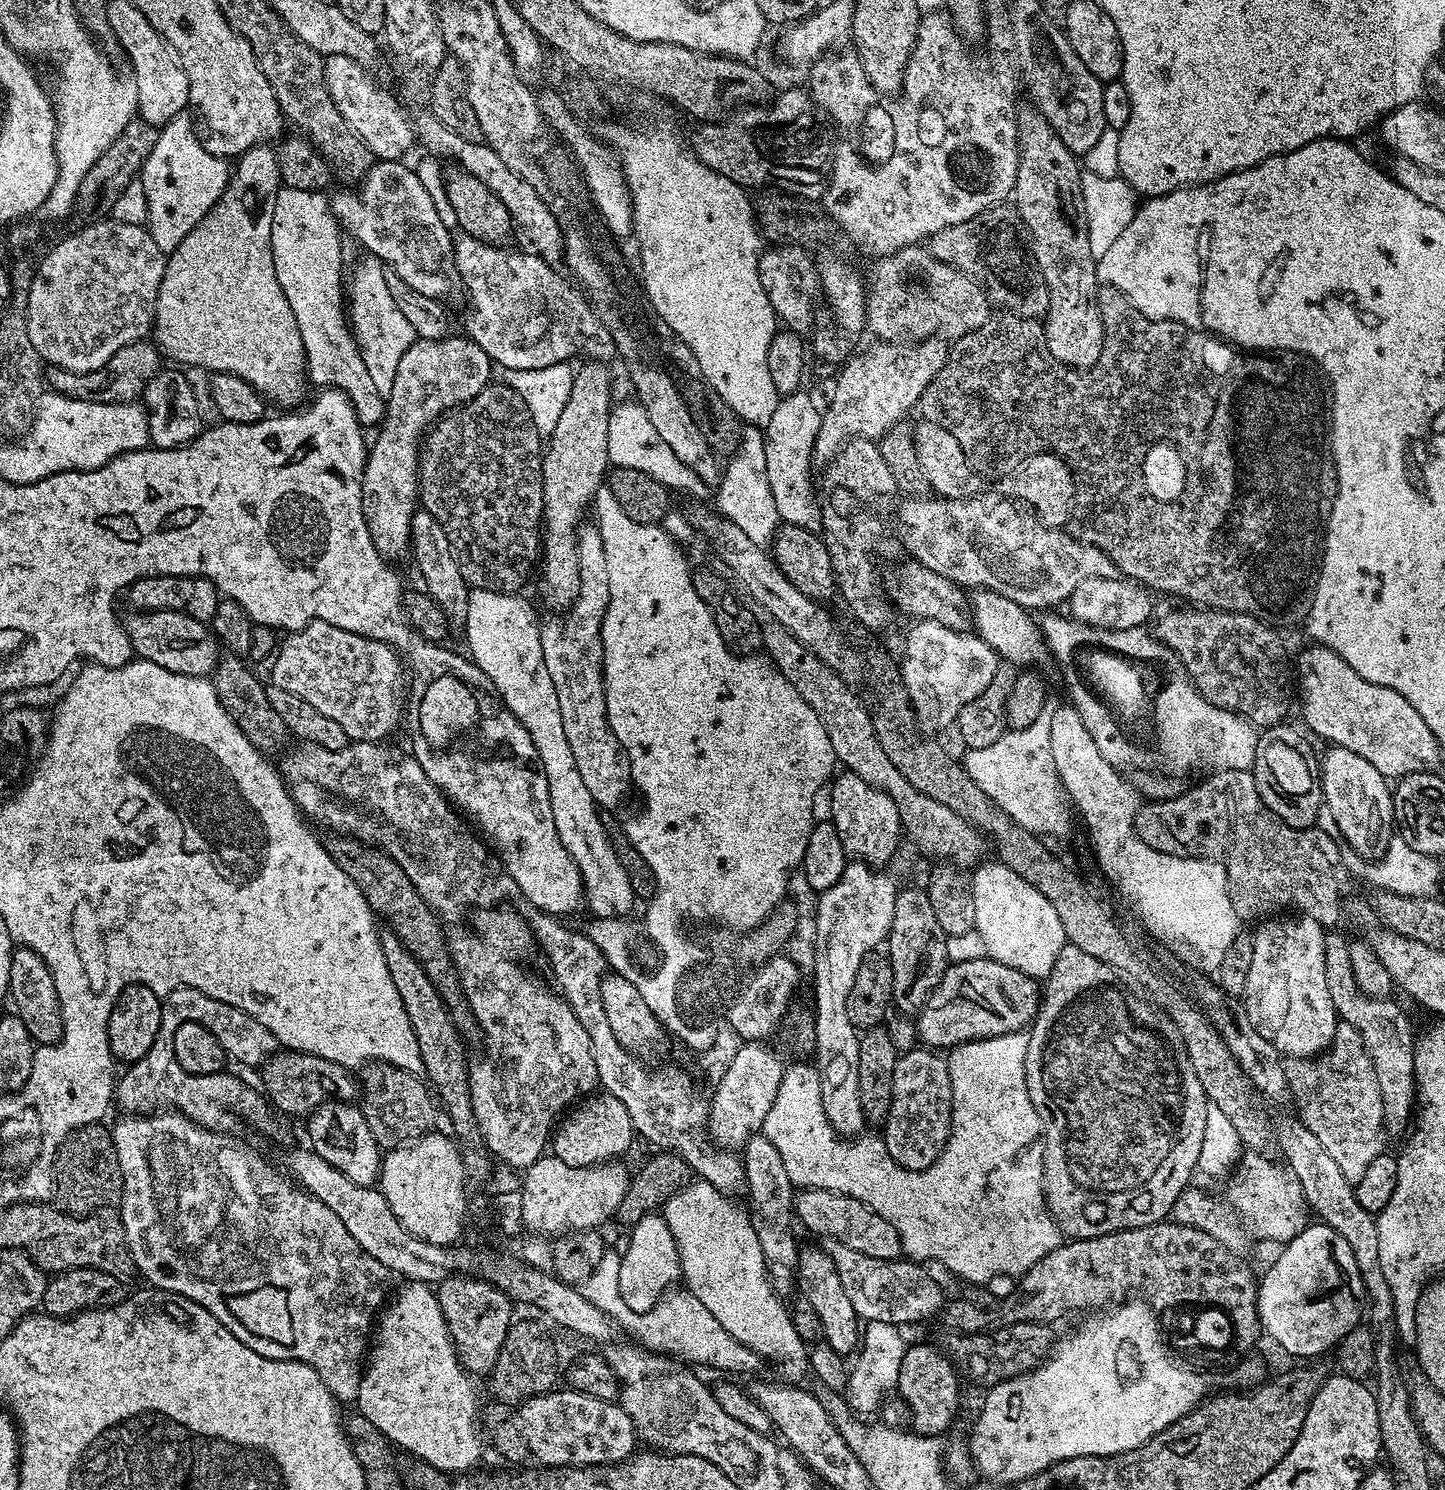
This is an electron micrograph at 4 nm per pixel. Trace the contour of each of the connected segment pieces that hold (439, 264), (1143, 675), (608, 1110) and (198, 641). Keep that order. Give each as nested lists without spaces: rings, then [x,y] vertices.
[[[398,160],[373,163],[372,169],[363,173],[357,192],[352,189],[355,187],[344,186],[341,192],[331,193],[332,212],[336,215],[336,221],[340,223],[341,229],[358,240],[367,253],[380,259],[381,264],[396,272],[398,278],[402,278],[402,282],[410,286],[410,290],[431,300],[443,301],[444,296],[450,295],[458,288],[456,259],[452,253],[454,236],[448,233],[448,228],[444,225],[439,210],[436,209],[436,200],[428,193],[427,186],[406,165],[407,163]]]
[[[1091,649],[1084,665],[1084,674],[1089,685],[1107,702],[1113,715],[1127,729],[1136,727],[1141,720],[1146,724],[1154,719],[1155,700],[1159,697],[1163,682],[1152,664],[1138,663],[1119,654],[1102,649]]]
[[[596,1092],[585,1097],[576,1107],[561,1117],[550,1138],[551,1153],[568,1166],[588,1168],[595,1164],[609,1163],[619,1159],[631,1146],[632,1140],[635,1141],[635,1128],[630,1114],[614,1095]]]
[[[129,611],[122,623],[132,643],[133,653],[139,659],[154,662],[162,670],[183,676],[211,677],[222,655],[221,645],[205,621],[195,620],[181,612]]]

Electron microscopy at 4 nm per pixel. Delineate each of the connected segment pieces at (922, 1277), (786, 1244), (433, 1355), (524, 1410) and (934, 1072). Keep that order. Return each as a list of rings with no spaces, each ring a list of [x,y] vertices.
[[[825,1239],[822,1247],[828,1253],[828,1257],[834,1262],[838,1270],[838,1278],[842,1280],[842,1287],[846,1290],[847,1297],[850,1298],[850,1306],[854,1306],[856,1315],[864,1322],[884,1322],[897,1326],[904,1324],[916,1324],[919,1320],[928,1320],[932,1315],[939,1313],[945,1307],[946,1297],[940,1289],[940,1284],[932,1276],[927,1276],[920,1269],[919,1263],[908,1258],[897,1258],[894,1260],[883,1260],[882,1258],[870,1258],[858,1250],[850,1250],[837,1240]]]
[[[763,1134],[752,1136],[744,1145],[740,1157],[744,1165],[745,1187],[750,1192],[748,1213],[762,1246],[764,1263],[773,1277],[791,1277],[796,1266],[798,1243],[790,1226],[794,1222],[794,1185],[790,1182],[786,1166],[774,1144]]]
[[[417,1280],[401,1285],[400,1293],[393,1300],[391,1297],[379,1317],[370,1359],[360,1378],[355,1407],[360,1407],[357,1408],[359,1415],[374,1422],[374,1426],[378,1426],[378,1430],[382,1430],[384,1437],[397,1449],[405,1448],[410,1455],[416,1456],[412,1458],[417,1461],[430,1465],[438,1472],[467,1473],[477,1467],[475,1464],[480,1460],[480,1440],[482,1444],[473,1377],[465,1372],[456,1356],[456,1347],[452,1344],[435,1291]]]
[[[571,1390],[560,1391],[535,1396],[515,1409],[514,1415],[533,1461],[541,1460],[548,1464],[544,1466],[552,1468],[607,1466],[621,1464],[637,1451],[636,1423],[616,1400],[590,1398],[590,1394]]]
[[[916,1046],[913,1052],[908,1052],[905,1056],[903,1053],[894,1066],[894,1088],[890,1098],[890,1110],[882,1125],[882,1139],[888,1151],[889,1161],[901,1164],[911,1172],[926,1170],[942,1154],[951,1132],[952,1083],[950,1082],[948,1061],[939,1051]]]

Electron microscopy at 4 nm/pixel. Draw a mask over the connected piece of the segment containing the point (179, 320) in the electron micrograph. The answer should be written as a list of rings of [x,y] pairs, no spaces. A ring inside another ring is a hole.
[[[267,143],[255,144],[250,150],[246,150],[235,161],[231,169],[231,176],[225,192],[218,198],[216,205],[209,210],[200,222],[179,242],[173,252],[167,253],[164,265],[164,277],[162,286],[156,299],[156,322],[154,325],[154,343],[165,357],[177,360],[180,364],[190,364],[196,370],[207,370],[214,372],[229,372],[254,386],[264,395],[269,405],[277,404],[280,410],[296,410],[305,403],[304,391],[310,388],[306,379],[306,361],[304,358],[304,343],[302,334],[298,330],[298,322],[294,318],[294,310],[290,310],[290,302],[278,282],[278,274],[274,270],[274,254],[272,253],[272,227],[274,226],[274,206],[282,187],[280,182],[280,171],[278,170],[278,158],[276,148]]]

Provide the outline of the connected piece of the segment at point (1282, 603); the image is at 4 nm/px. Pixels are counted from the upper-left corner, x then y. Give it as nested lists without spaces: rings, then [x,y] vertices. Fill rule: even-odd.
[[[1111,286],[1101,287],[1098,292],[1098,299],[1100,301],[1100,311],[1104,317],[1104,341],[1102,342],[1102,354],[1098,354],[1098,362],[1095,366],[1087,370],[1077,370],[1068,368],[1064,364],[1059,364],[1054,358],[1054,354],[1050,354],[1045,329],[1037,326],[1033,320],[1025,320],[1011,314],[1005,315],[1005,320],[992,318],[978,330],[959,337],[949,347],[948,357],[942,366],[942,370],[938,370],[938,374],[928,383],[920,399],[918,412],[924,415],[921,417],[929,424],[942,426],[942,430],[950,430],[950,434],[954,434],[954,438],[958,438],[958,446],[962,446],[962,450],[968,455],[968,463],[972,465],[977,473],[993,472],[996,476],[1004,476],[1007,472],[1014,471],[1015,468],[1017,470],[1023,469],[1030,457],[1037,456],[1043,452],[1052,452],[1054,455],[1062,457],[1068,463],[1068,468],[1072,475],[1076,477],[1074,519],[1070,524],[1072,536],[1075,540],[1081,540],[1082,543],[1089,544],[1105,552],[1112,559],[1117,571],[1123,577],[1154,592],[1155,590],[1158,592],[1169,592],[1172,596],[1181,596],[1184,600],[1193,600],[1196,603],[1193,605],[1203,606],[1208,610],[1241,612],[1247,616],[1255,616],[1263,624],[1271,624],[1277,630],[1285,630],[1284,628],[1290,627],[1291,624],[1303,625],[1307,621],[1308,615],[1312,613],[1312,603],[1316,597],[1316,583],[1320,580],[1320,561],[1324,559],[1324,539],[1320,536],[1320,524],[1325,527],[1328,526],[1328,519],[1331,514],[1328,510],[1328,504],[1332,505],[1332,464],[1328,464],[1328,456],[1324,456],[1324,416],[1328,416],[1328,392],[1324,392],[1324,388],[1320,388],[1320,380],[1316,380],[1316,376],[1320,372],[1319,364],[1314,360],[1309,360],[1307,356],[1301,353],[1287,350],[1268,350],[1263,354],[1253,354],[1251,351],[1241,350],[1231,343],[1225,342],[1221,337],[1212,335],[1211,332],[1205,332],[1198,328],[1188,328],[1186,325],[1179,324],[1173,320],[1152,320],[1148,316],[1142,315],[1117,288]],[[1165,442],[1172,444],[1183,454],[1184,462],[1188,466],[1188,479],[1184,481],[1184,492],[1181,494],[1180,499],[1175,502],[1155,500],[1144,485],[1144,459],[1146,454],[1155,444],[1163,444]]]

